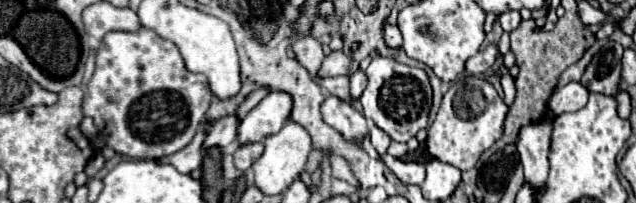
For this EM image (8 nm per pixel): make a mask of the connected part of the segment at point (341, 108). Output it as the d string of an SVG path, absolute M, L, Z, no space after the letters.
M327 96L323 100L321 114L323 114L323 120L329 126L333 126L337 132L341 132L345 138L359 142L369 132L363 114L337 96Z

